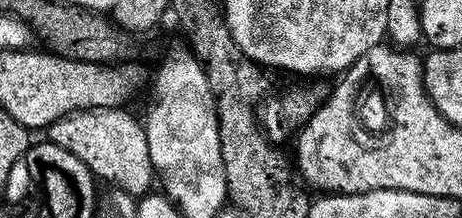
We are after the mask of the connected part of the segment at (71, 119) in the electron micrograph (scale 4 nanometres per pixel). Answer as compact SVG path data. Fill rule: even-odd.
M120 107L117 109L78 109L75 113L66 113L61 119L47 126L46 140L52 141L57 147L65 147L65 151L77 155L77 159L81 159L81 163L85 163L85 167L89 167L89 171L94 173L96 178L103 180L104 177L109 183L108 186L123 189L132 195L142 194L147 191L142 191L142 189L149 188L151 181L153 185L147 131L144 122L140 118L138 121L133 114L126 113L127 111L126 108Z

